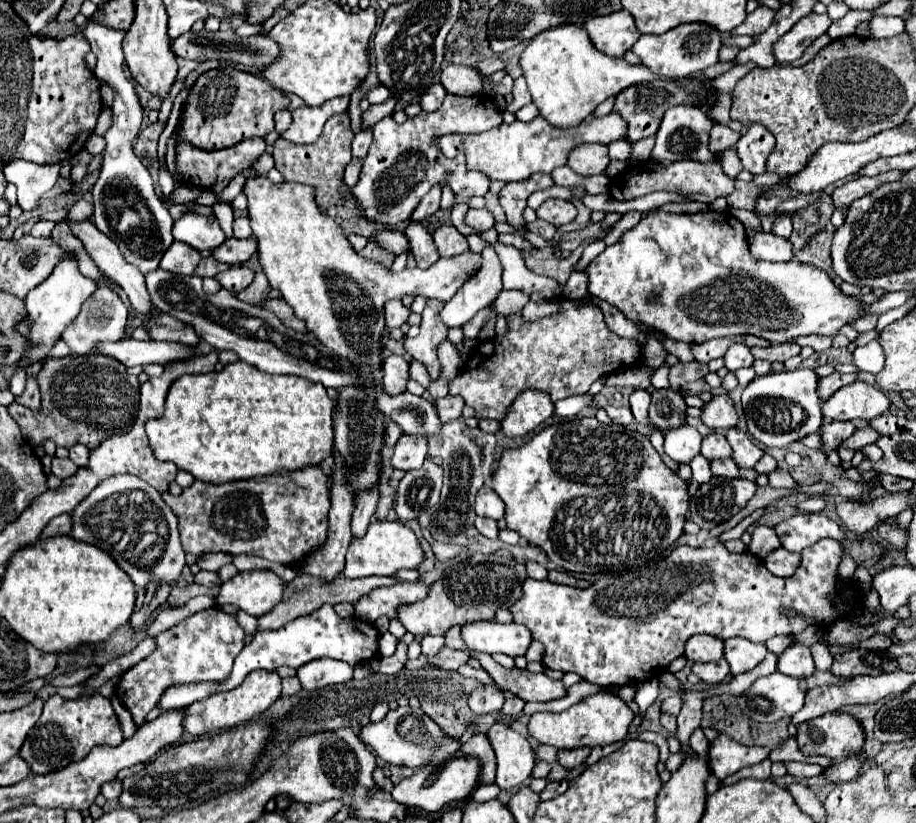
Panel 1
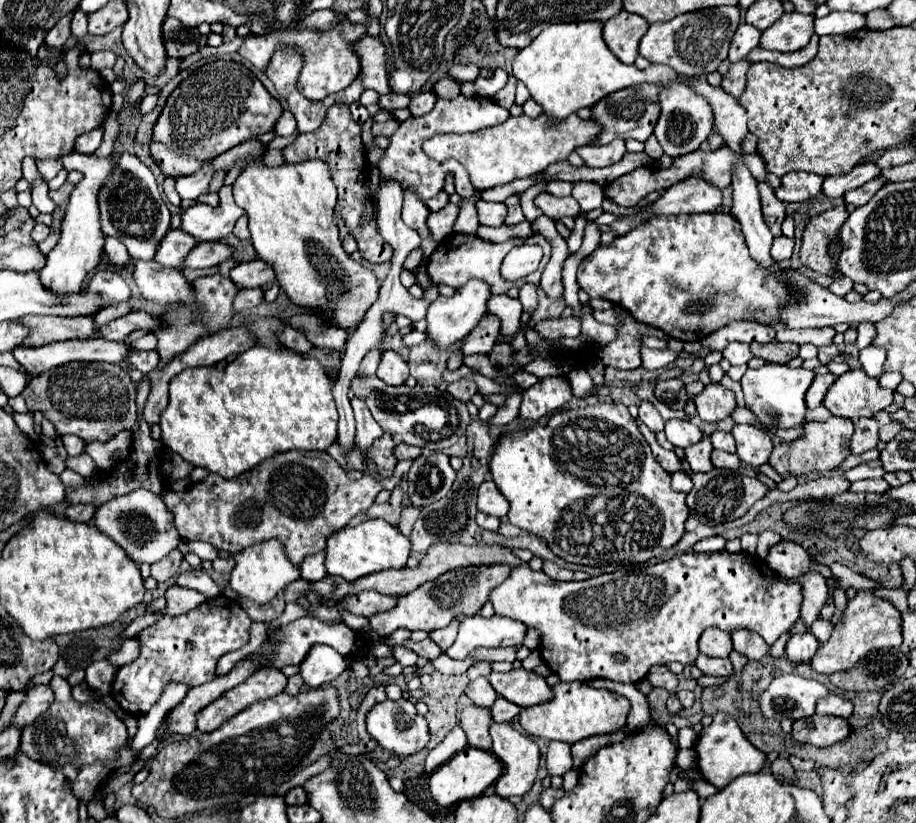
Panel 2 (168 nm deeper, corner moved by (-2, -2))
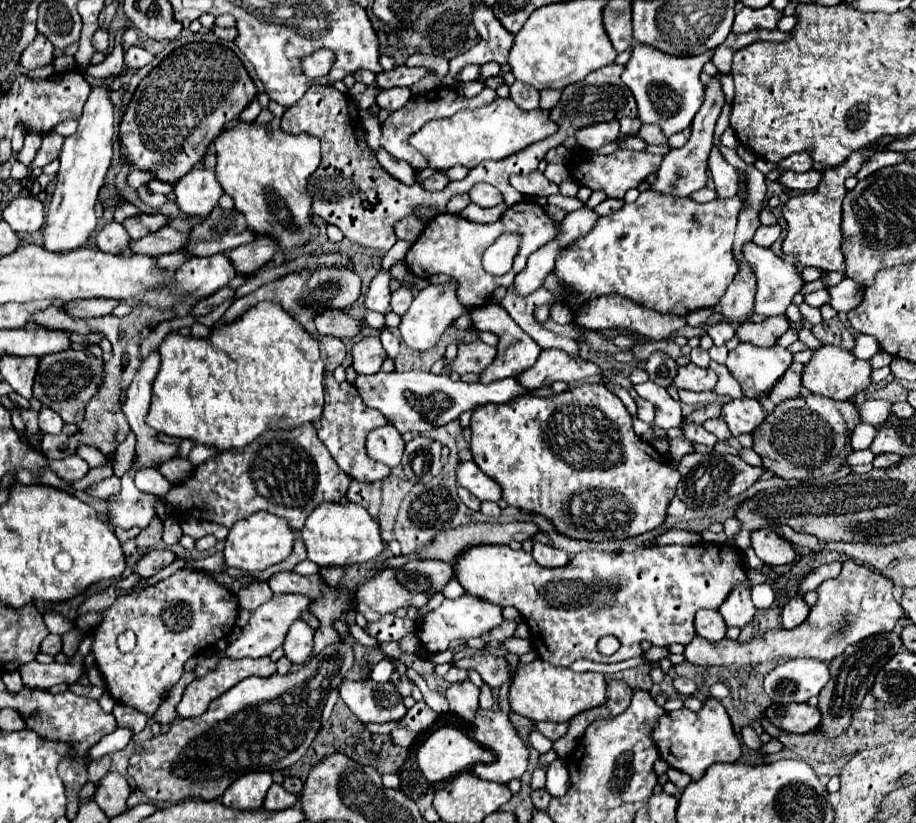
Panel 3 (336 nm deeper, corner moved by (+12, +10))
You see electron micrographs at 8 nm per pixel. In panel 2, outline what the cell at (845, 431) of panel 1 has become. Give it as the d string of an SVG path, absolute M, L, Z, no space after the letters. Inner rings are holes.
M830 417L824 423L806 423L804 435L796 441L790 443L780 443L774 447L770 453L770 465L782 475L794 475L802 477L808 473L822 473L822 471L832 471L838 469L840 463L850 455L850 439L854 433L854 423L850 419L840 419L840 417Z

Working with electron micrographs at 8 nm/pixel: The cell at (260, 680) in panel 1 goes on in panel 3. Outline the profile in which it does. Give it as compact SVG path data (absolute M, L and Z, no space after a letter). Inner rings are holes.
M270 657L234 659L234 661L220 663L220 667L210 671L210 675L204 675L202 679L194 679L186 687L176 711L182 719L200 717L208 709L210 701L226 693L230 687L234 687L242 679L252 675L270 677L274 673L276 673L276 665L270 661Z

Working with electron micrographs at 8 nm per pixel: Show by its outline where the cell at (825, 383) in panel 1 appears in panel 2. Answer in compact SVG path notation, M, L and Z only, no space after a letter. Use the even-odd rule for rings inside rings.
M828 373L828 375L816 375L816 379L812 381L812 387L808 387L808 395L806 395L806 403L808 403L808 409L814 409L822 403L828 387L834 383L834 375Z

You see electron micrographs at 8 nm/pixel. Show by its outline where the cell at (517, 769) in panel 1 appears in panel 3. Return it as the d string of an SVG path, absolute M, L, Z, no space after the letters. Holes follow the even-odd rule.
M478 709L476 711L476 719L474 719L474 739L490 749L494 753L494 763L492 765L474 765L474 773L484 779L484 781L494 781L494 783L508 783L512 779L520 779L526 771L526 765L528 765L528 745L522 741L522 737L518 735L516 727L512 725L508 713L504 711L484 711L484 709Z

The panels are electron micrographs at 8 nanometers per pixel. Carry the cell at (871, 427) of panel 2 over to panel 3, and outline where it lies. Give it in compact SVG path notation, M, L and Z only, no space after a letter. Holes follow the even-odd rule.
M864 399L862 403L856 401L858 413L862 423L878 425L884 423L890 417L890 403L888 401L876 401L876 399Z

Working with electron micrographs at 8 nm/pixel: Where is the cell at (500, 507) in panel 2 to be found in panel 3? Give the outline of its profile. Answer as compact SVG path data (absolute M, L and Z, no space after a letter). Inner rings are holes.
M464 461L458 467L458 485L468 489L480 501L498 501L500 499L500 485L494 483L488 475L484 475L474 461Z

